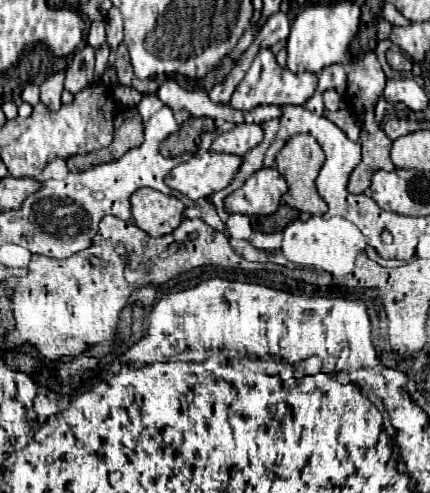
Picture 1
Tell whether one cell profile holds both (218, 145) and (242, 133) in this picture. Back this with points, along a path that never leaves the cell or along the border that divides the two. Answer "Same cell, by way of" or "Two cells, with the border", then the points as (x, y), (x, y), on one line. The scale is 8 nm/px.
Same cell, by way of (232, 141)

